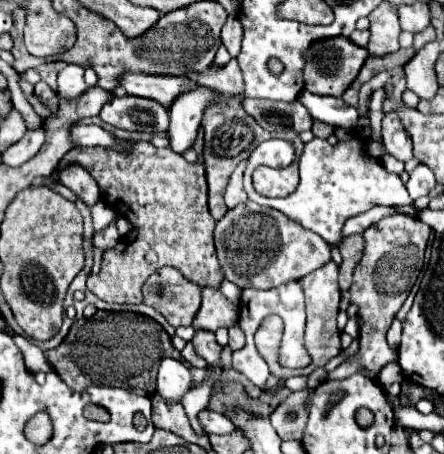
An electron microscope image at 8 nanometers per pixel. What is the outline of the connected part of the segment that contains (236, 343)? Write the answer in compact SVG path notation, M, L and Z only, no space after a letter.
M239 323L237 325L233 325L231 329L229 329L229 347L231 347L231 351L239 351L239 347L245 343L245 335L243 335L243 331L239 329Z

